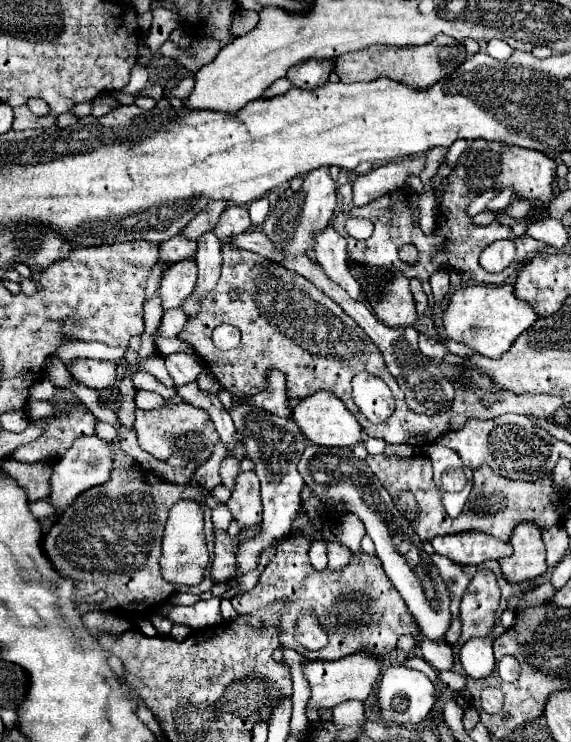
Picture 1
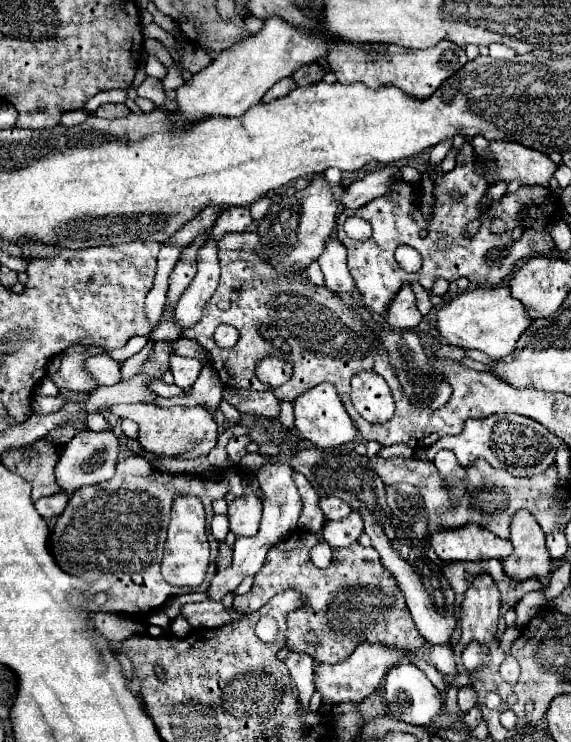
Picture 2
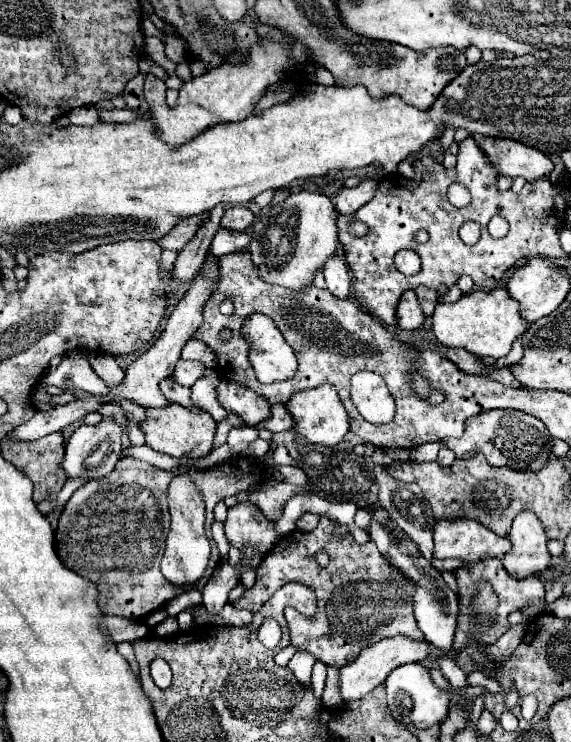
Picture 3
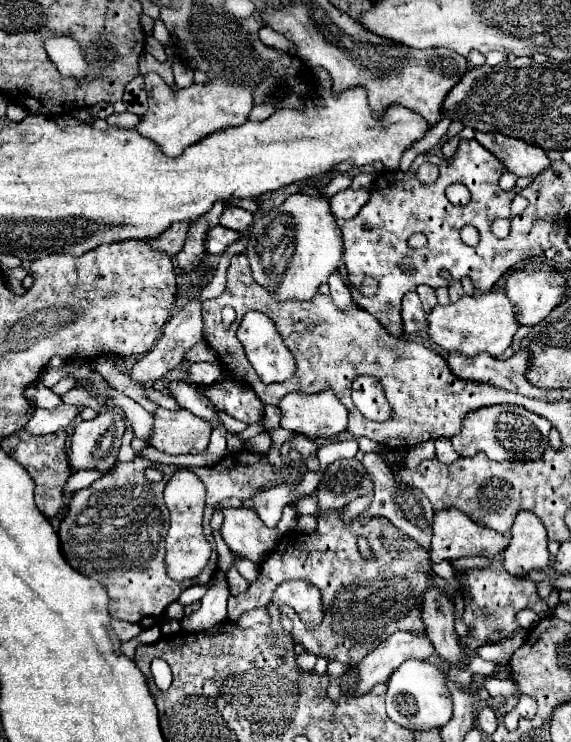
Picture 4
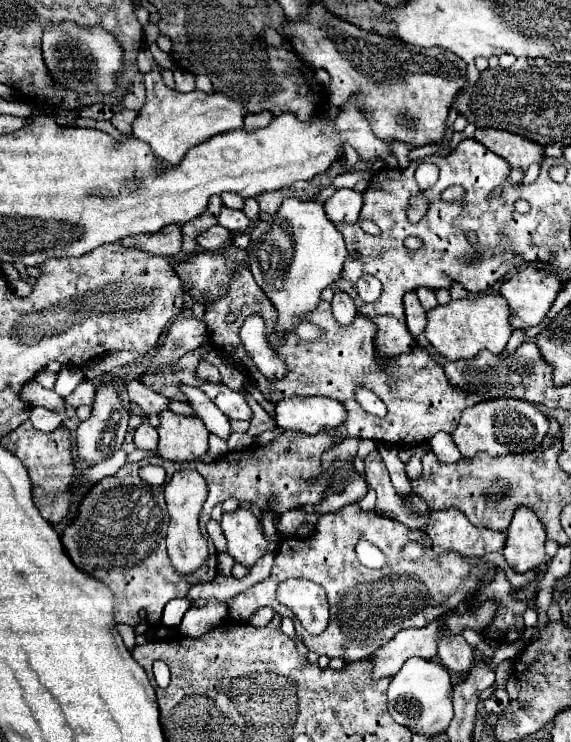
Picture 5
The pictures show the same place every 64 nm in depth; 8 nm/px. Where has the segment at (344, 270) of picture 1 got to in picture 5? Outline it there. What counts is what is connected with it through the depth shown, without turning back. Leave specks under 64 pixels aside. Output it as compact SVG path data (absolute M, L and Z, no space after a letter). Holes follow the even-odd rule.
M334 292L334 300L332 300L332 314L336 318L336 322L340 324L340 328L346 328L348 324L352 324L352 318L356 318L356 306L352 302L352 298L348 298L348 294L344 292Z

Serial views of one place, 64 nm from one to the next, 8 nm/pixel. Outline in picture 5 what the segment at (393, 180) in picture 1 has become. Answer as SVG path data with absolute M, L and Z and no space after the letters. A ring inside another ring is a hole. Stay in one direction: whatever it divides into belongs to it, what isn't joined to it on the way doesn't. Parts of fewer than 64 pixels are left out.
M346 188L336 190L334 196L324 202L324 212L328 218L332 218L334 224L356 222L360 208L362 208L362 194Z

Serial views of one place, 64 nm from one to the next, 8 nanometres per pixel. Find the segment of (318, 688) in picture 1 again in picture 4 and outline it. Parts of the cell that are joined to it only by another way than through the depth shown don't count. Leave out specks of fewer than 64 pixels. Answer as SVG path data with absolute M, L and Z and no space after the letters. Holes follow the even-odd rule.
M396 632L390 638L386 638L378 648L374 648L358 666L356 666L356 678L358 686L354 686L352 694L366 694L372 686L386 682L392 672L406 662L408 658L416 660L428 660L434 654L432 642L428 640L428 634L414 634L414 632Z

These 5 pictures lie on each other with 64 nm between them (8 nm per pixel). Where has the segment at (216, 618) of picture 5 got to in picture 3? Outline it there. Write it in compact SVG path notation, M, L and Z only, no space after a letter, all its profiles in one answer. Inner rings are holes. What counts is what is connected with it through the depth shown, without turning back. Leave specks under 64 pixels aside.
M220 564L218 572L214 570L214 574L210 576L208 584L202 590L202 606L208 610L210 616L218 616L224 608L224 604L228 602L228 592L236 586L238 576L242 572L242 564L238 568L232 568L230 564Z

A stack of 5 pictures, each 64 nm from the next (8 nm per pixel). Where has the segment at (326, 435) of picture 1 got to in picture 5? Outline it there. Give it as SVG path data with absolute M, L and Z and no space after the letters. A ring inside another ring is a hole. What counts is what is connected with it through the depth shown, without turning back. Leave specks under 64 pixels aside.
M292 396L276 404L276 424L282 430L306 434L332 432L346 420L346 408L332 398Z

